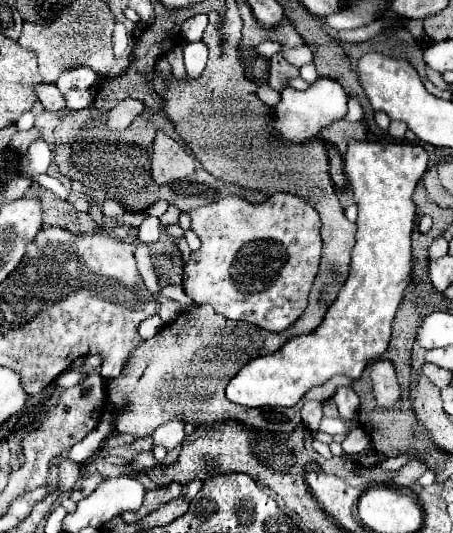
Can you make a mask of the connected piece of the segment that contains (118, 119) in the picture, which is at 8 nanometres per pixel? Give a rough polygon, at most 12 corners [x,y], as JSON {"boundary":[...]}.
{"boundary":[[121,101],[107,117],[111,129],[127,129],[141,101]]}

